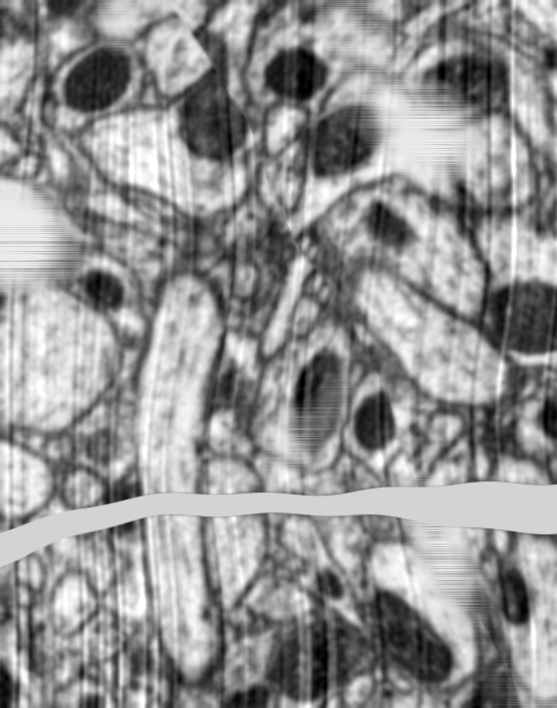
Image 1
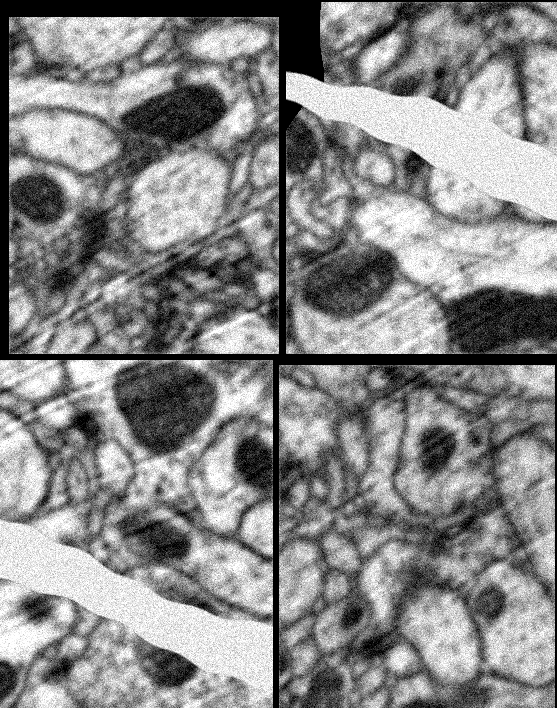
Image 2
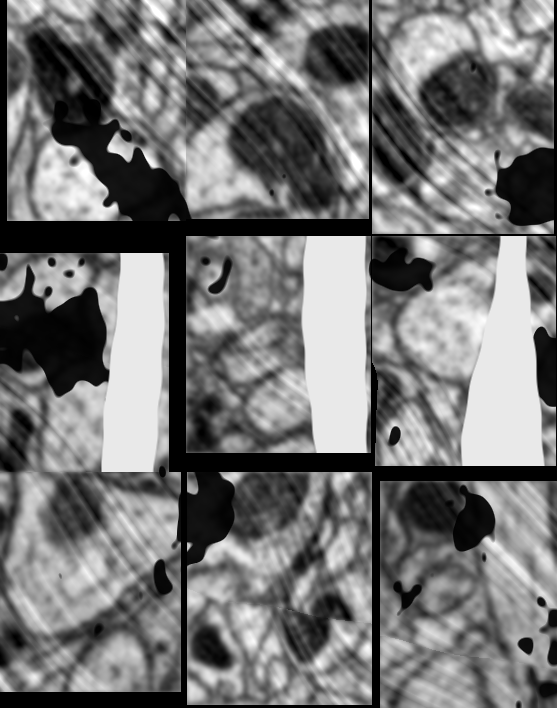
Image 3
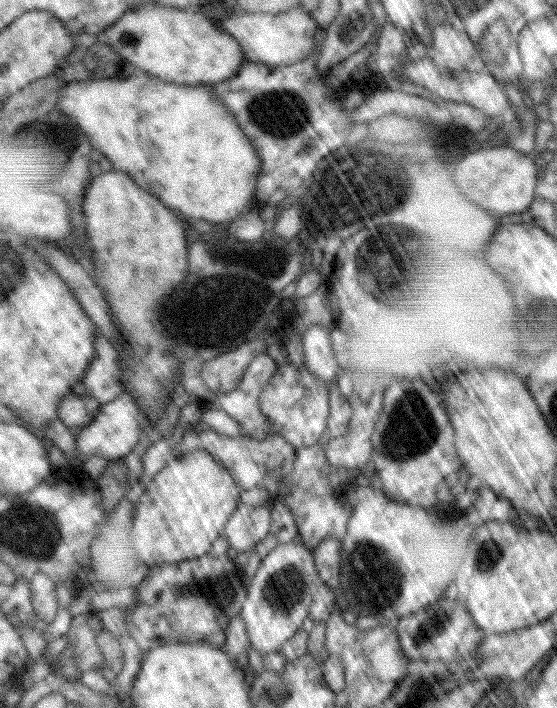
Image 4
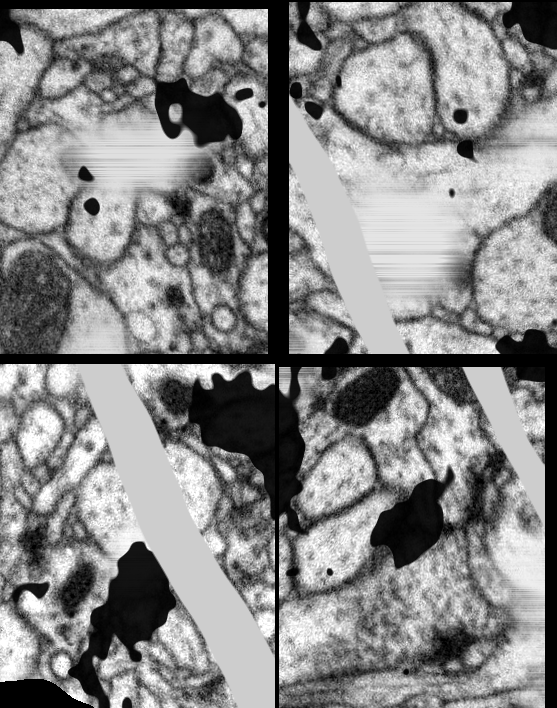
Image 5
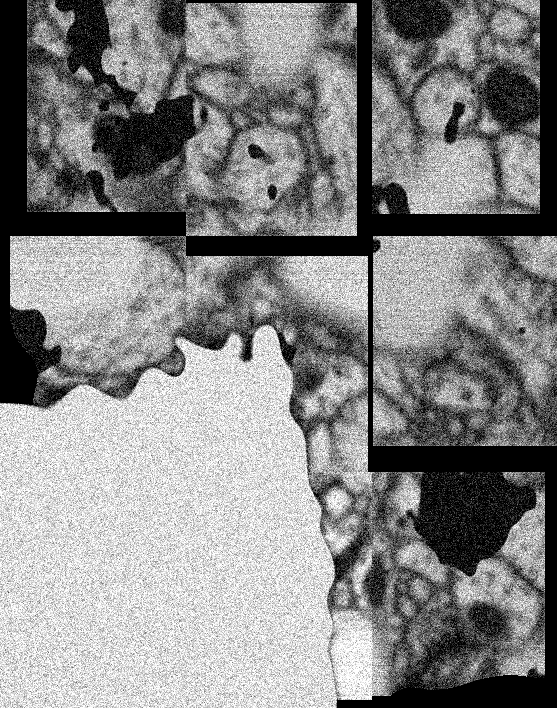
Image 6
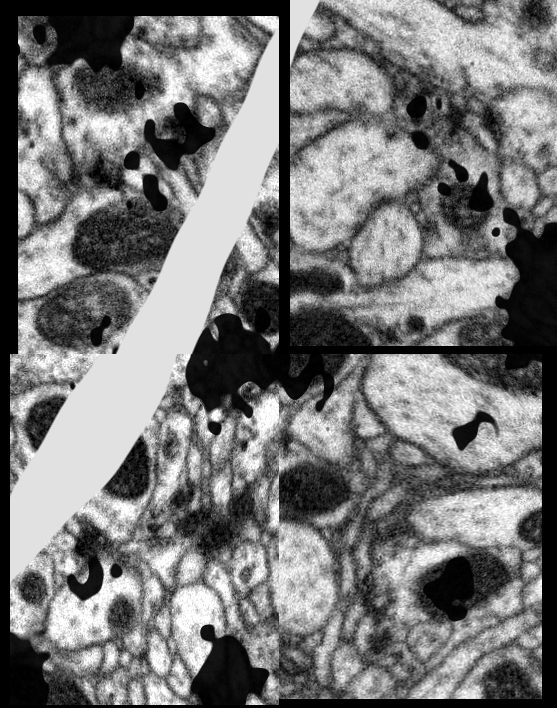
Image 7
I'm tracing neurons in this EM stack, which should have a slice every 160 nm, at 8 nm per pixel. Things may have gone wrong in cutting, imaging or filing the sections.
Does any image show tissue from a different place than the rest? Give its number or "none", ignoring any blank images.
none

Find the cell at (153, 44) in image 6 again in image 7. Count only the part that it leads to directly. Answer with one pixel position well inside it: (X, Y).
(392, 241)

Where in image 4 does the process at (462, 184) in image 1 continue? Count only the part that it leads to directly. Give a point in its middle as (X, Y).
(502, 180)

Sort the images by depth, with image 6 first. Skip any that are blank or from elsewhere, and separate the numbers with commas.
6, 5, 2, 7, 4, 3, 1

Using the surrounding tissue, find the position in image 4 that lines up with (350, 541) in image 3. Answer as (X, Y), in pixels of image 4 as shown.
(305, 314)

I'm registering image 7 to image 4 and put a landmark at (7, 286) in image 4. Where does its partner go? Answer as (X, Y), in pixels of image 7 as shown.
(471, 359)

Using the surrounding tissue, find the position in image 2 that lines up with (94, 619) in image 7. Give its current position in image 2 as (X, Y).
(420, 618)

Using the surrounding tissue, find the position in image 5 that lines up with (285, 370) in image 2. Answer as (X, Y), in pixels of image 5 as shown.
(325, 299)

